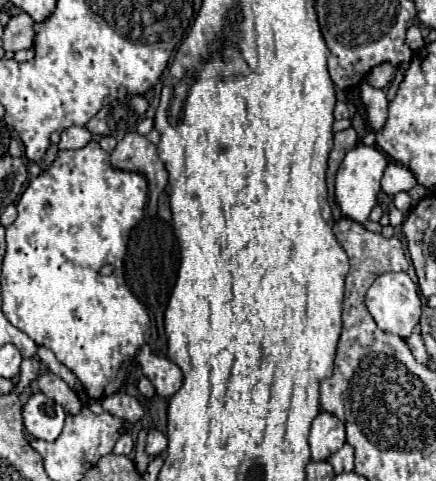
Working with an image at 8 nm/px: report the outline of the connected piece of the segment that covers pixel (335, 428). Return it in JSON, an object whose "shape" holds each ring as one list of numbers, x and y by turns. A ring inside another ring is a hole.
{"shape":[[320,411,318,417,312,421,312,431,310,431,312,461,326,461,344,443,346,443,344,423,340,423,340,419,336,419,332,413]]}

